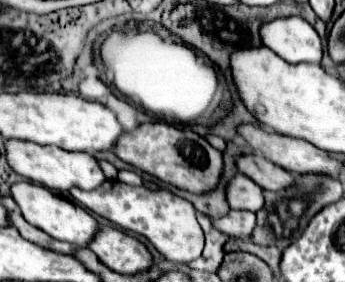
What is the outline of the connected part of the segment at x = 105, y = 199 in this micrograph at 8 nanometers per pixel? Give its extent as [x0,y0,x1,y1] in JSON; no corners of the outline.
[70,181,204,263]

